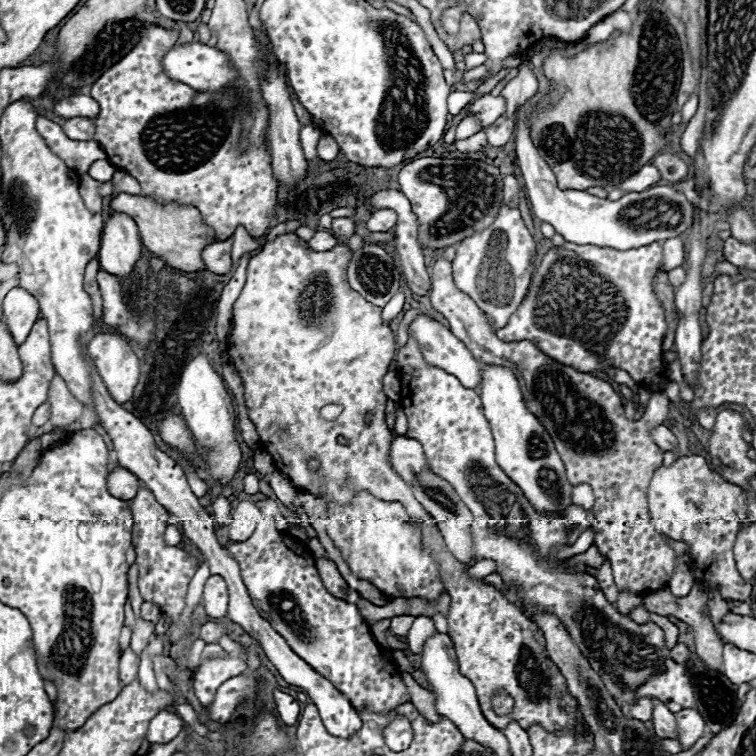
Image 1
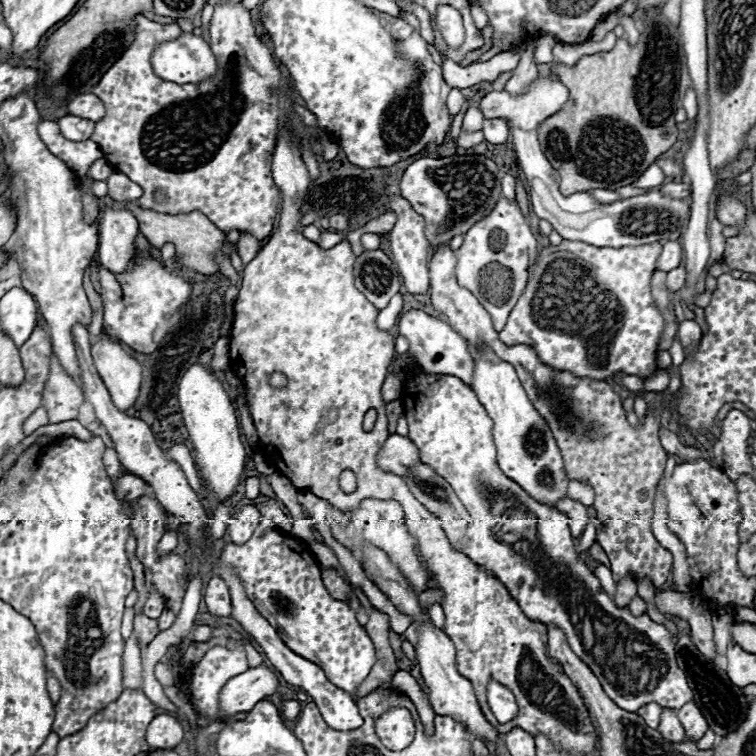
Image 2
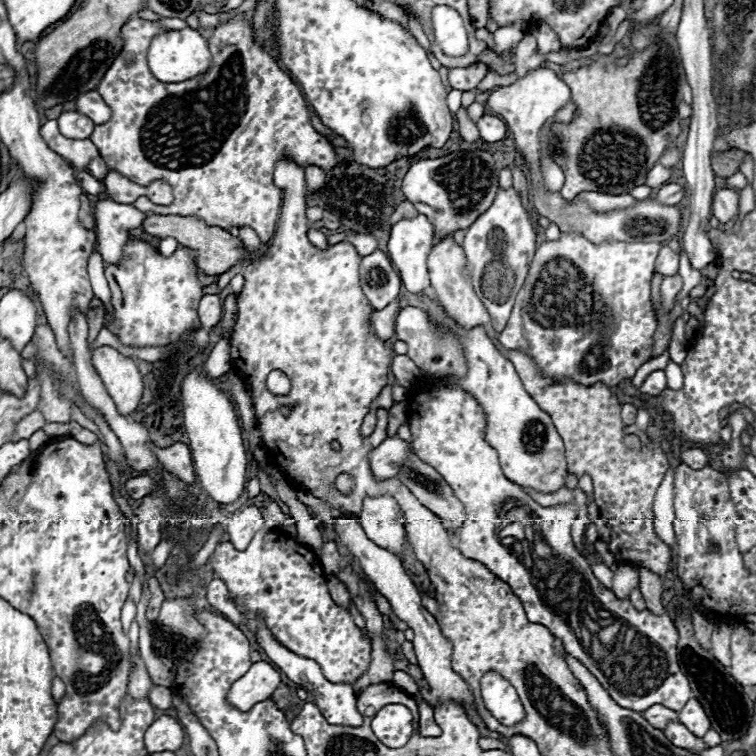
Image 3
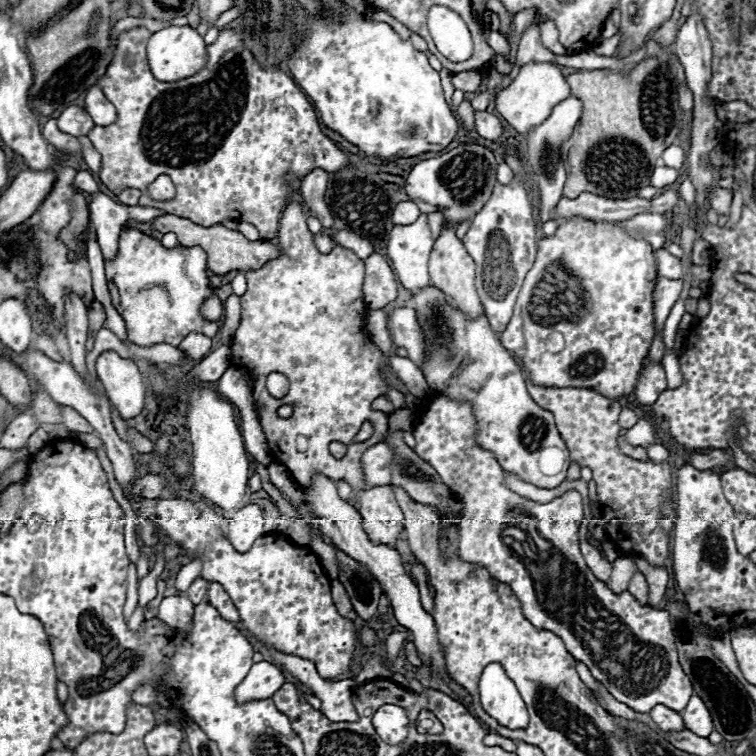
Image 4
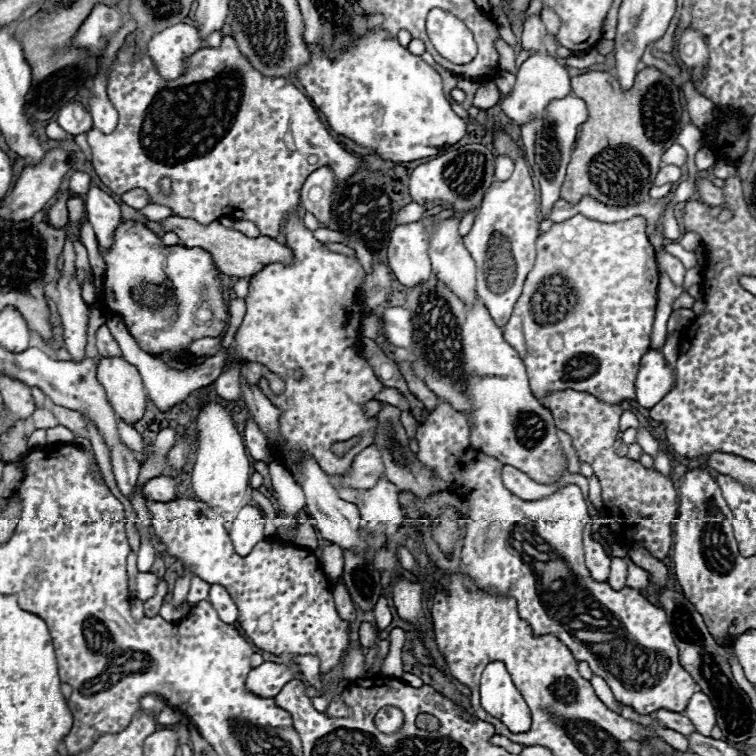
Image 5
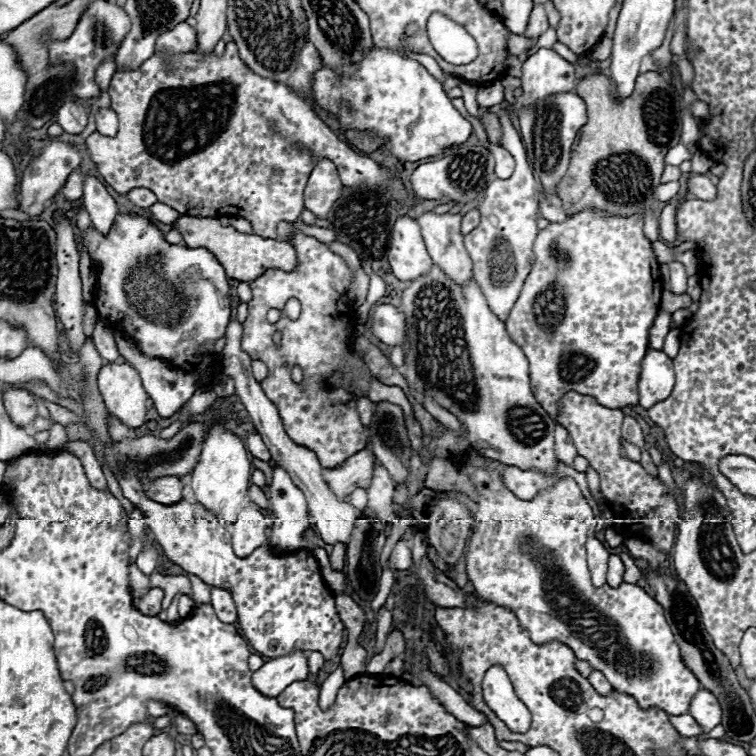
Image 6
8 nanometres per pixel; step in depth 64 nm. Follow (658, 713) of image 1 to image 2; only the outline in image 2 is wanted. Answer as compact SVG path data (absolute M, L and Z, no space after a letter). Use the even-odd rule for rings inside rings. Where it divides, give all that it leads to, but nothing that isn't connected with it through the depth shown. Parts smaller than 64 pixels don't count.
M664 710L664 718L660 720L660 734L664 734L664 738L668 738L668 742L688 742L686 732L680 724L680 720L676 718L676 712L672 710Z

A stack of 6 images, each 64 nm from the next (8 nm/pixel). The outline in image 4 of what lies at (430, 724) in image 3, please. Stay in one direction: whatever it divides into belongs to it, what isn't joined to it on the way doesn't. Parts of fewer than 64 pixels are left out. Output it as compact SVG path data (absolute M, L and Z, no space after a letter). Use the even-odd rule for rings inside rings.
M422 710L420 716L418 716L418 724L416 724L416 728L418 728L420 732L426 732L426 734L440 734L442 724L438 722L438 718L436 718L432 712Z

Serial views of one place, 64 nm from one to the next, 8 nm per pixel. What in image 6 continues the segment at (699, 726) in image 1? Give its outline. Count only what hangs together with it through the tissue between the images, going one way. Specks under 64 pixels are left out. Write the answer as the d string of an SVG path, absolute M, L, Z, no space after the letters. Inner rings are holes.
M700 690L694 696L688 714L694 716L696 722L700 722L700 726L704 728L704 734L722 722L722 706L710 690Z

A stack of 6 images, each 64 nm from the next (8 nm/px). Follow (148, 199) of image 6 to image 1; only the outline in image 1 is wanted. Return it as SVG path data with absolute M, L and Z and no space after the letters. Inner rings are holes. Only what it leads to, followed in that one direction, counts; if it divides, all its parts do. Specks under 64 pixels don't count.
M116 170L112 176L112 184L114 184L114 196L118 194L132 194L138 196L140 194L140 184L126 172Z

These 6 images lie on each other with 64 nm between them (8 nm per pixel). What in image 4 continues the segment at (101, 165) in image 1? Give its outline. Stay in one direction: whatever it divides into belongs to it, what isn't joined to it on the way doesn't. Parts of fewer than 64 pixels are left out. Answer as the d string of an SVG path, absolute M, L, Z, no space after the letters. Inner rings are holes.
M86 136L78 137L78 140L82 142L84 160L87 162L86 164L94 173L98 173L101 162L100 154L94 149L92 143L88 138L86 138Z

